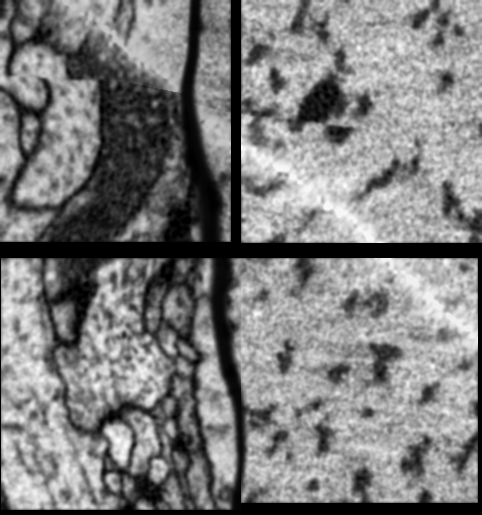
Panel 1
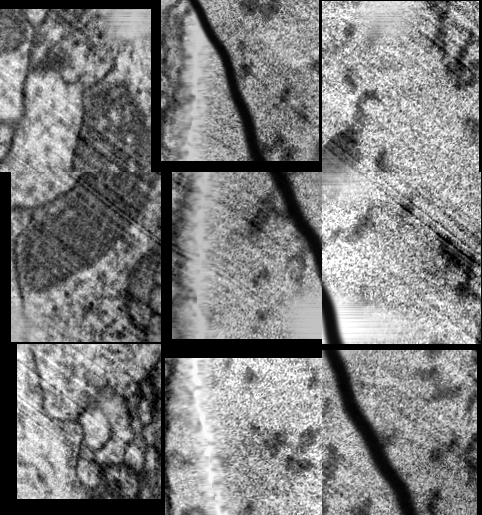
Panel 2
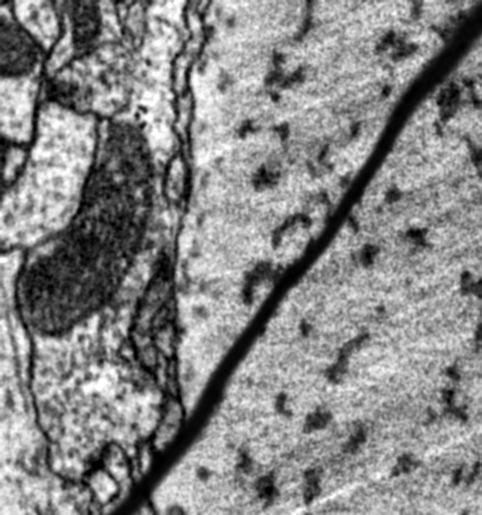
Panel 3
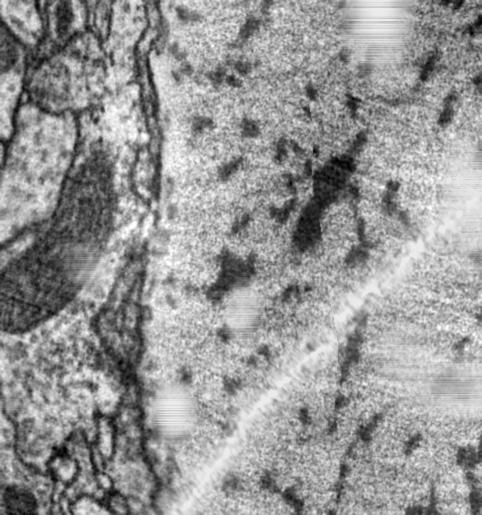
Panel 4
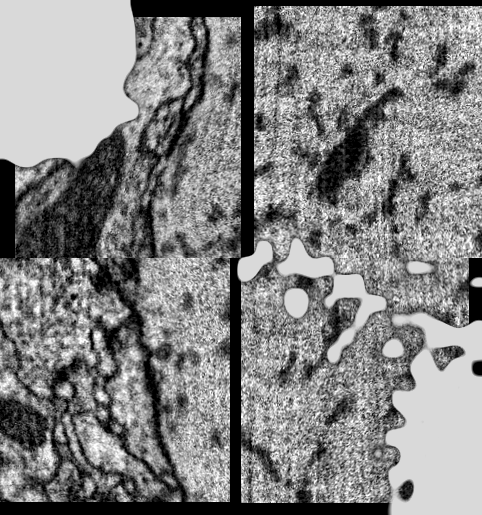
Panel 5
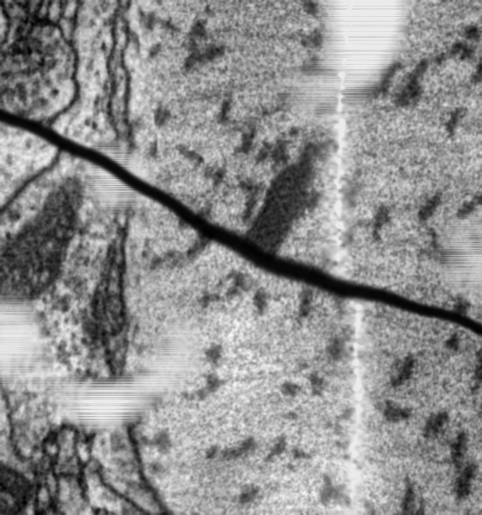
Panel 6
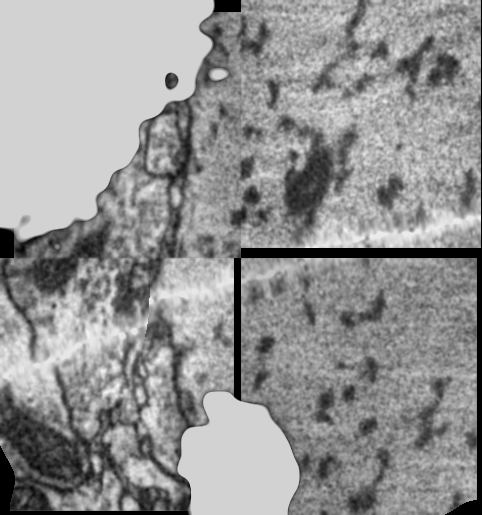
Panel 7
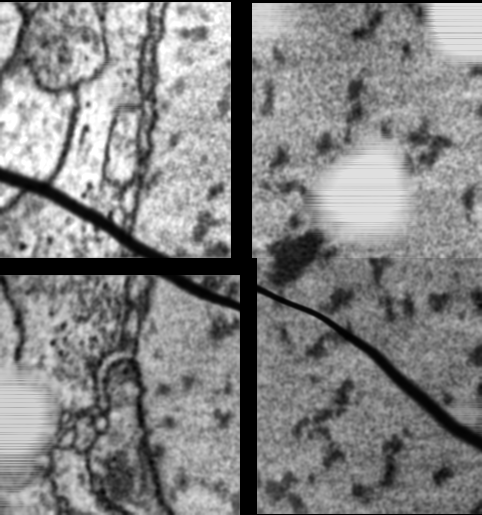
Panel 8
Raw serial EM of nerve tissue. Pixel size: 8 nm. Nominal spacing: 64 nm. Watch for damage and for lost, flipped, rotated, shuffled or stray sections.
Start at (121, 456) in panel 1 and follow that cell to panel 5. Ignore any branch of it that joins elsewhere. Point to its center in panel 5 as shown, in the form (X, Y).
(63, 389)

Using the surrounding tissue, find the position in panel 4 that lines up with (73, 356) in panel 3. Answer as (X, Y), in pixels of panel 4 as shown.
(37, 350)

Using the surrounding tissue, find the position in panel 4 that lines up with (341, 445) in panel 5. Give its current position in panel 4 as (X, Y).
(363, 476)

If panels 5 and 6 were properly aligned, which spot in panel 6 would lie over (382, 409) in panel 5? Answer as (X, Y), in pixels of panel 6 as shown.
(386, 397)

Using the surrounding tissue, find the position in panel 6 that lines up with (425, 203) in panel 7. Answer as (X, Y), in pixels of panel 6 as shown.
(383, 225)

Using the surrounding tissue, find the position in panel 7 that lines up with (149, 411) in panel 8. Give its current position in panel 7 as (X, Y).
(179, 372)

